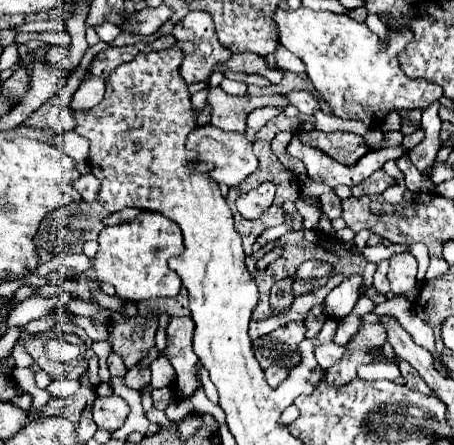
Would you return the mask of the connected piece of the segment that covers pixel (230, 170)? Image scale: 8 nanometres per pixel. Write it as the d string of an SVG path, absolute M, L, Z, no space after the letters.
M212 123L196 127L188 133L186 145L198 153L202 161L212 161L216 163L216 169L212 171L212 179L218 183L224 183L228 187L238 187L250 173L258 169L258 159L252 151L252 143L246 139L244 133L232 133L232 131L222 131L214 127Z

